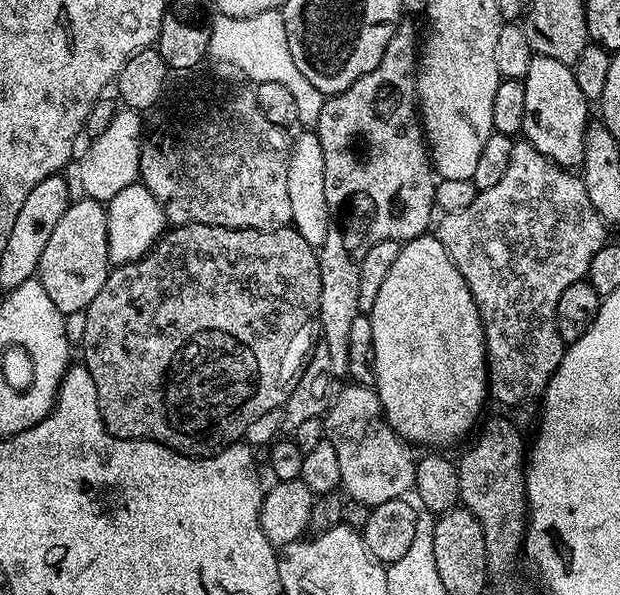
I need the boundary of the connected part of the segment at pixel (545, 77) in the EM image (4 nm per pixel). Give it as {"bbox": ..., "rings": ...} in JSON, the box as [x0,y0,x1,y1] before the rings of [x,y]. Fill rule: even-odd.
{"bbox":[521,54,589,168],"rings":[[[540,54],[532,57],[529,72],[521,80],[525,88],[525,120],[522,137],[530,142],[537,152],[564,168],[579,168],[583,165],[585,136],[589,125],[587,106],[589,100],[577,88],[575,71],[570,66]]]}

